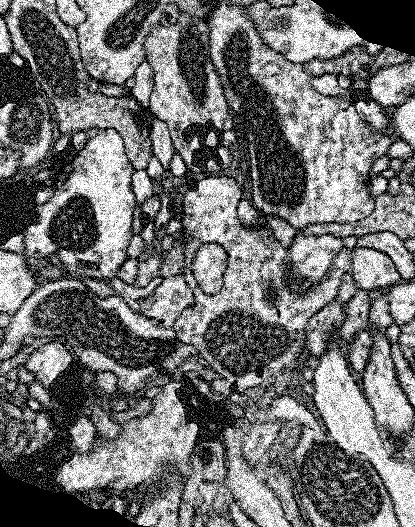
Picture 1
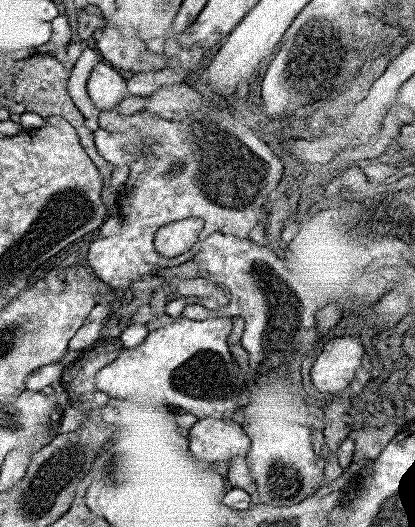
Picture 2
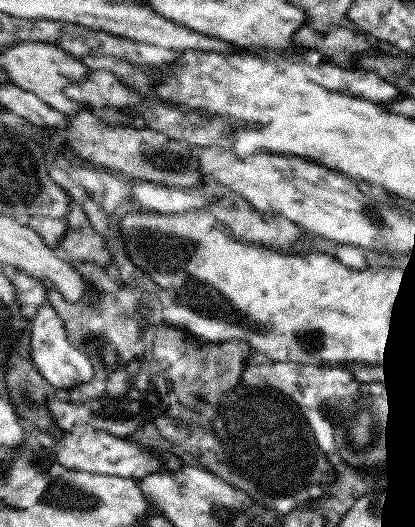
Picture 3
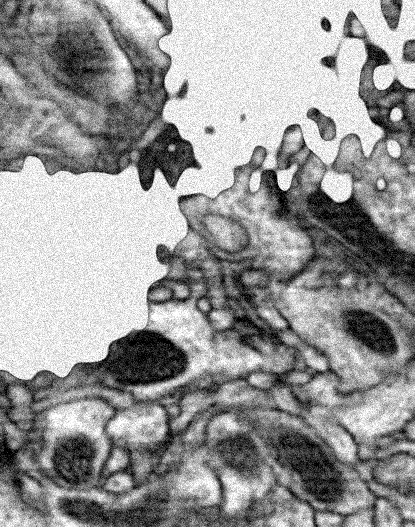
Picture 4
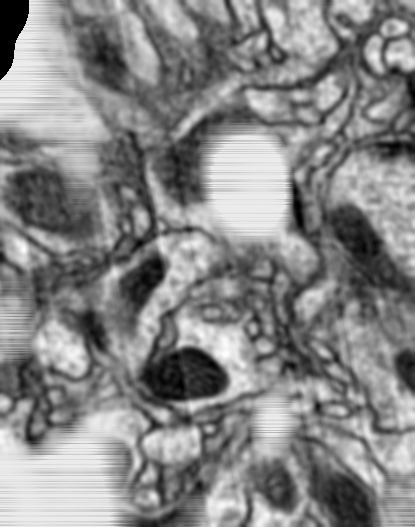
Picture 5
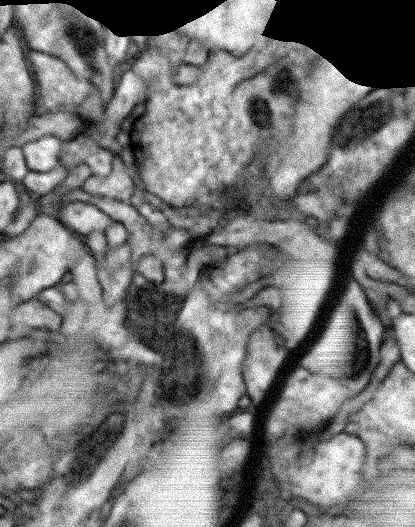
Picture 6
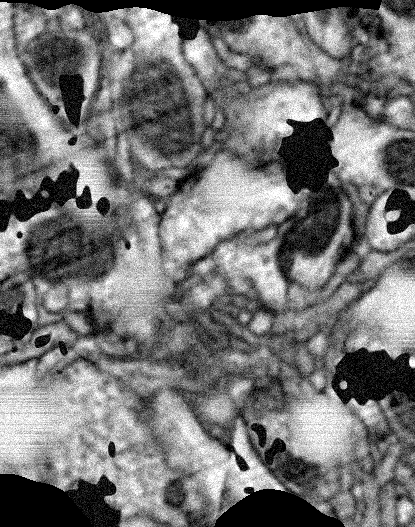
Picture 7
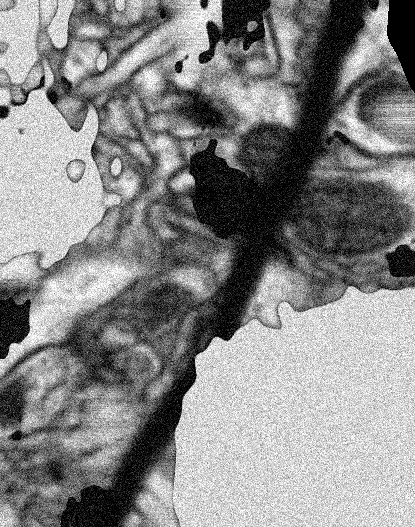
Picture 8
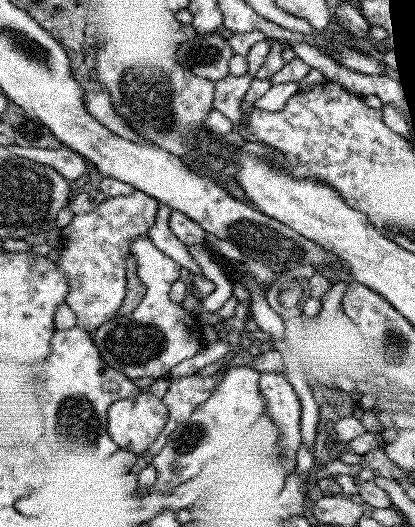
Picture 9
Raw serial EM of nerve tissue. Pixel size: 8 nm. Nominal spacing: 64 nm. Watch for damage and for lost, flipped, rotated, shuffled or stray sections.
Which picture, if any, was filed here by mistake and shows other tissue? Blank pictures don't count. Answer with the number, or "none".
3

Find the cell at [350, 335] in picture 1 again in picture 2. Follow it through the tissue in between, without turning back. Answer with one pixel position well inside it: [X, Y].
[145, 84]

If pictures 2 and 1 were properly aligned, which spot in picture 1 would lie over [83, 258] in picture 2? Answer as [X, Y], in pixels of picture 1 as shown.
[231, 172]

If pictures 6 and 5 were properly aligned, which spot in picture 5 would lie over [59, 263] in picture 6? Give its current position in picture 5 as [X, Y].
[292, 51]

